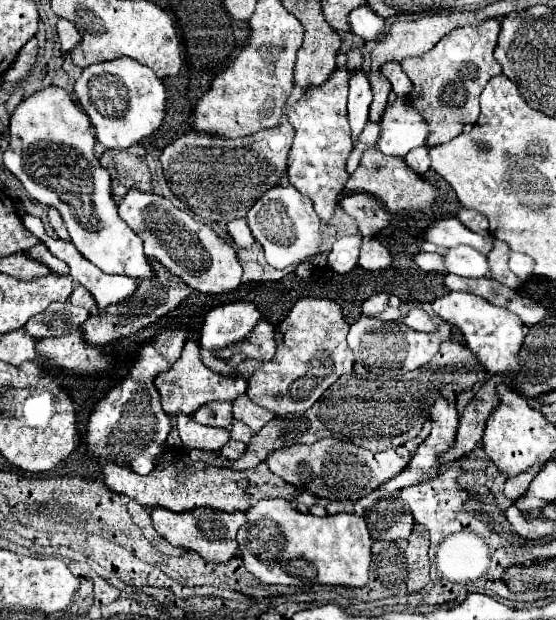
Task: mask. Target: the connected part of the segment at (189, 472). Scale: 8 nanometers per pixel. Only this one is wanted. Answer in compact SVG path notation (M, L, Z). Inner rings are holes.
M169 448L163 458L167 462L161 460L161 464L157 466L157 470L151 472L151 476L139 476L127 468L117 468L111 462L103 462L105 484L113 492L125 494L141 506L161 506L171 512L187 512L199 506L209 506L223 512L247 512L247 508L259 500L283 498L287 502L295 502L297 496L303 492L297 486L291 486L289 482L283 482L283 478L275 476L265 460L253 470L237 472L217 466L213 468L207 462L195 462L189 458L185 450L177 450L177 448ZM239 480L249 480L247 490L239 488Z

